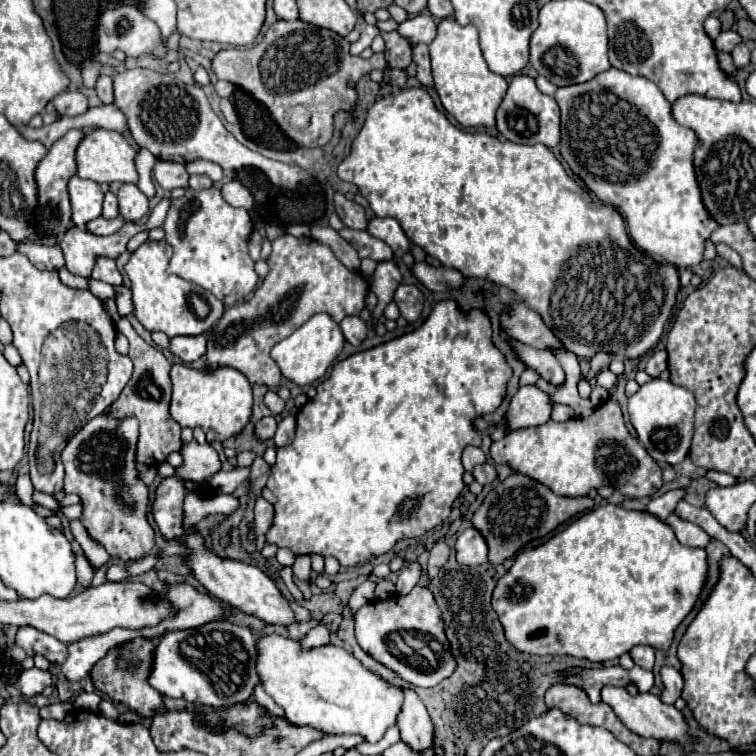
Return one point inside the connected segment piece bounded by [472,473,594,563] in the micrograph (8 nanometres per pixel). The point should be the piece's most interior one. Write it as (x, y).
(519, 512)

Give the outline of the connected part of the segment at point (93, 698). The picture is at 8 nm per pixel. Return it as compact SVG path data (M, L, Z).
M82 691L76 699L74 699L74 707L78 709L88 709L88 711L96 711L96 705L100 703L100 697L96 693L86 693Z

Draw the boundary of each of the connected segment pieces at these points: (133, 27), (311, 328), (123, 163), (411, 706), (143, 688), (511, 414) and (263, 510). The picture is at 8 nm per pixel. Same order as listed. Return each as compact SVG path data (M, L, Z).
M118 5L114 9L108 9L102 13L102 17L98 21L96 51L98 53L112 53L114 49L120 49L130 57L140 57L146 53L154 53L156 57L162 57L166 53L166 47L160 41L160 29L156 27L156 23L152 23L152 19L142 15L142 11L138 11L132 5Z
M316 313L302 327L298 327L290 337L274 345L272 359L278 363L286 379L290 379L296 385L310 385L326 373L326 369L342 351L342 347L344 347L344 335L340 331L340 325L334 323L334 319L328 313Z
M92 129L84 133L84 139L80 141L76 149L76 163L78 163L78 177L90 179L96 183L136 183L138 173L134 167L134 147L116 131L108 129Z
M400 687L404 693L404 703L398 713L398 727L402 733L402 741L406 741L414 749L430 749L434 737L434 725L428 717L426 707L422 705L416 691L408 687Z
M134 639L126 647L112 649L90 671L94 687L106 693L114 703L124 703L128 709L134 709L140 717L152 717L156 711L164 711L162 695L148 685L148 667L152 667L154 647L156 643L152 639Z
M536 385L520 387L508 407L508 431L520 427L538 427L550 421L552 399Z
M260 497L254 507L254 531L256 531L258 551L266 545L266 533L272 525L272 517L274 517L274 507L264 497Z

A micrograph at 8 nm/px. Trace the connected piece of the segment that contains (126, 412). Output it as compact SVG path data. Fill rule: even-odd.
M122 317L116 327L130 341L128 357L134 363L134 375L128 381L128 385L124 387L124 391L120 393L120 397L116 399L116 403L112 403L112 407L108 411L108 417L114 417L114 419L136 417L140 421L140 437L138 437L138 445L136 445L136 461L146 463L146 465L160 465L160 463L166 461L168 453L180 451L180 445L182 445L182 439L180 439L182 427L168 413L170 395L172 395L172 383L170 383L170 367L172 365L166 361L166 357L162 355L160 349L148 345L134 331L132 323L126 317Z

